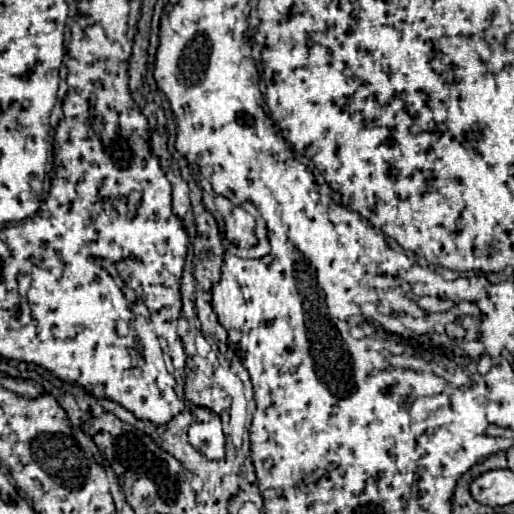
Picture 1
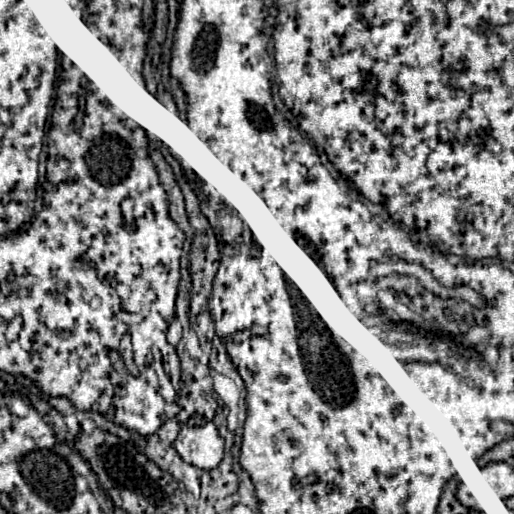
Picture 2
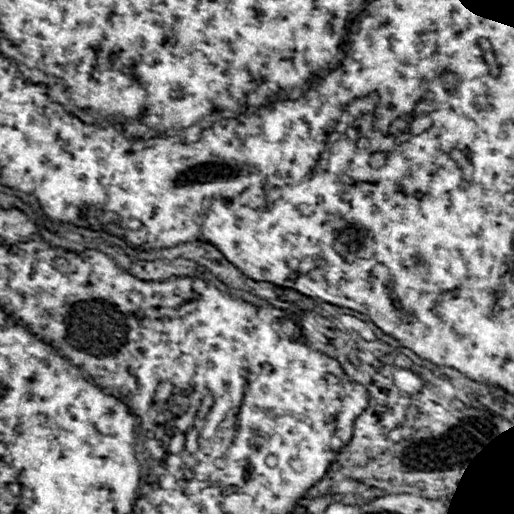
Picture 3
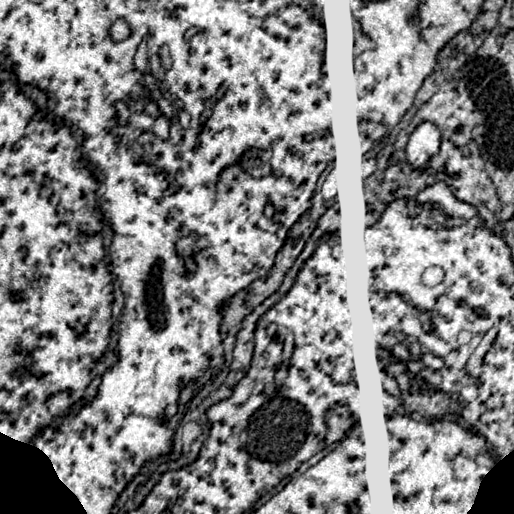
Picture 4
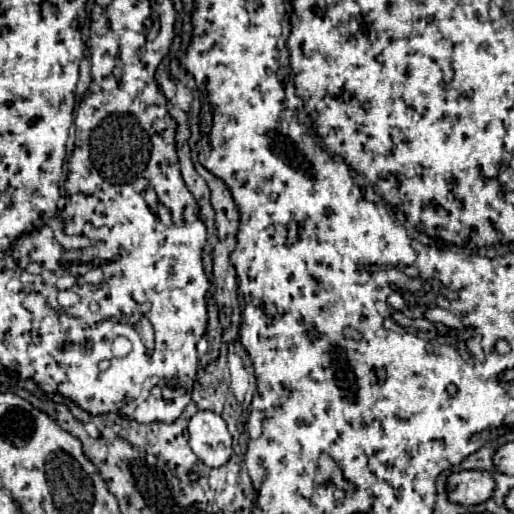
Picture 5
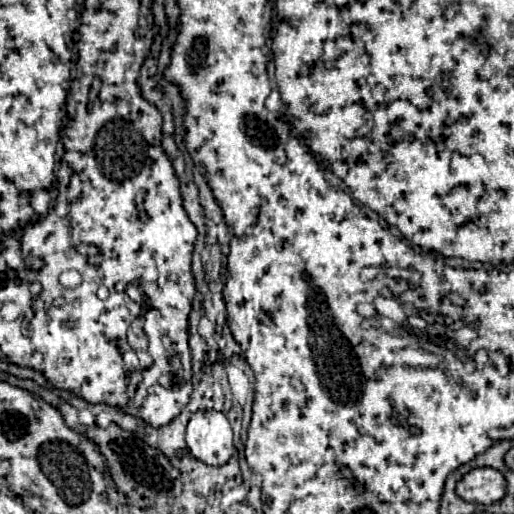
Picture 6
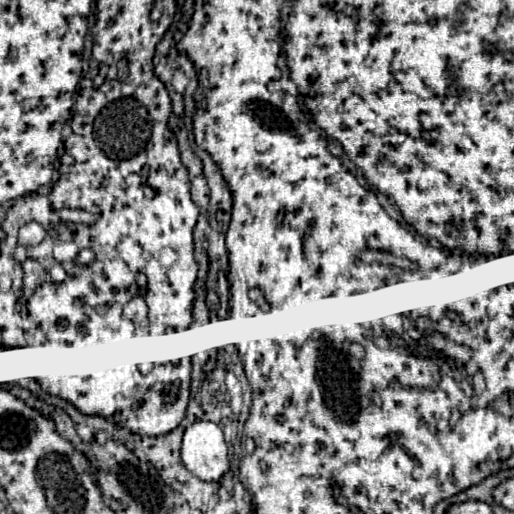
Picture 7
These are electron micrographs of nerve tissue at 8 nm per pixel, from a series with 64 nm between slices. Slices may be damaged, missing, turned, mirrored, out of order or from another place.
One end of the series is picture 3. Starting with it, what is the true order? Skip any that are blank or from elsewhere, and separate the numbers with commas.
3, 4, 5, 7, 6, 2, 1

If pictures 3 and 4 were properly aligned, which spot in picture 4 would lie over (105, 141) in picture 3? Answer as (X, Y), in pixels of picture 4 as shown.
(104, 379)

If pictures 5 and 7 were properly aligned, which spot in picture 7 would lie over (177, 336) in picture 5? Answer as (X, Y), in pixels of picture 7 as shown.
(172, 322)

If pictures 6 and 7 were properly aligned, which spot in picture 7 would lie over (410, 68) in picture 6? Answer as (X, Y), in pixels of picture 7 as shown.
(417, 66)

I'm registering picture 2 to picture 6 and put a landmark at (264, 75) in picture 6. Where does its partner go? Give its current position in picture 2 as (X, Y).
(271, 69)

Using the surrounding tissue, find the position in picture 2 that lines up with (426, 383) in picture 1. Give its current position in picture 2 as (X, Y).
(434, 377)

